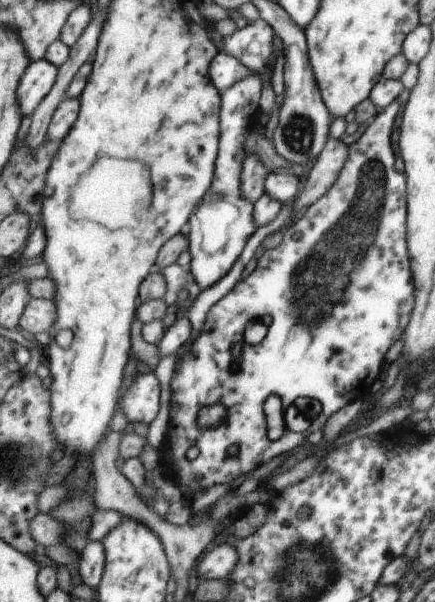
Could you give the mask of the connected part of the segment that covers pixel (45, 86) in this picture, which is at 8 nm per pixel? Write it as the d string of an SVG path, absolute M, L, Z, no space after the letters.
M46 57L33 62L19 90L19 103L25 117L33 116L57 85L60 68Z

